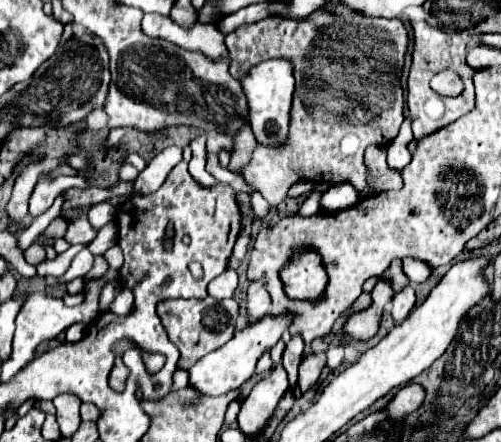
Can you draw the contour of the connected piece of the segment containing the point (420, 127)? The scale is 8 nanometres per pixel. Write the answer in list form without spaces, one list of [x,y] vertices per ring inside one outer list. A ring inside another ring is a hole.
[[[410,21],[414,29],[414,51],[412,51],[412,67],[408,75],[408,93],[406,93],[406,105],[408,105],[408,117],[412,121],[414,137],[426,137],[428,133],[434,133],[436,129],[456,121],[458,117],[466,115],[470,109],[474,109],[474,85],[472,75],[474,69],[466,65],[466,43],[458,35],[448,35],[440,29],[430,27],[426,21]],[[442,69],[454,69],[462,81],[464,81],[464,93],[460,97],[448,99],[440,97],[430,89],[430,77],[434,77]]]

